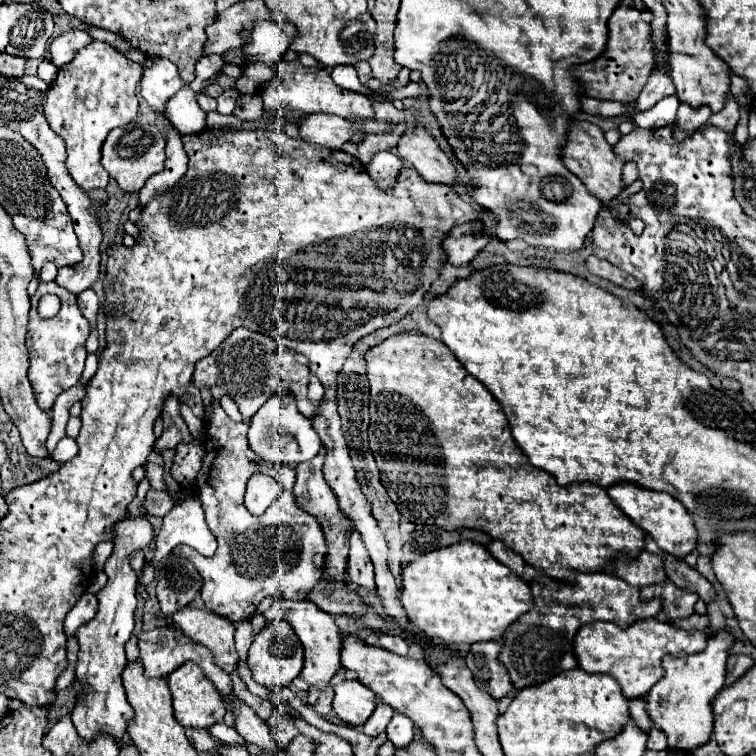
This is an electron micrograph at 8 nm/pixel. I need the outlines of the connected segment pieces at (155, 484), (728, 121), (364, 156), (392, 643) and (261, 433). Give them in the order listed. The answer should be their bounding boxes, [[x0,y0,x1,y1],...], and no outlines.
[[144,451,168,491],[706,92,740,131],[358,125,404,165],[378,633,408,655],[248,395,322,465]]

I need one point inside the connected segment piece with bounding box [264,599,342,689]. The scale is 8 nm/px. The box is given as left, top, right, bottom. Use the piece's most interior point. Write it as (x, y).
(320, 638)

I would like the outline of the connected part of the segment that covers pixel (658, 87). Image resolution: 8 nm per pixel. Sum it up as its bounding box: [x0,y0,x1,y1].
[636,67,676,111]

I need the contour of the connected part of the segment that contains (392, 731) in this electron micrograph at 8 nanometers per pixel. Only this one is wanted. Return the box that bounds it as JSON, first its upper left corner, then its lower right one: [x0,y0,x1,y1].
[386,713,414,749]

